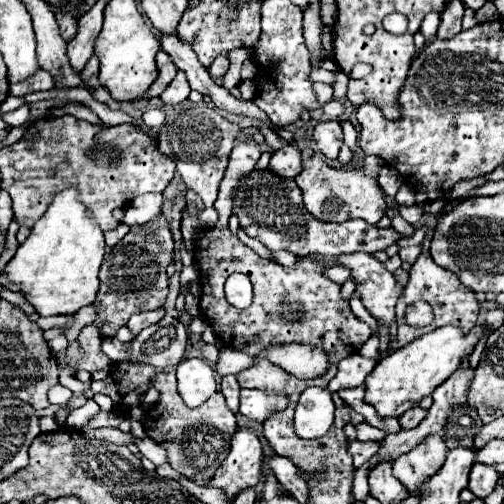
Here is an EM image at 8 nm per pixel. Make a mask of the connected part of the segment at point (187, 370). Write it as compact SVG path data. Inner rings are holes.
M201 358L183 360L177 366L177 382L177 390L183 402L191 408L201 406L201 402L205 402L209 396L217 392L213 370Z

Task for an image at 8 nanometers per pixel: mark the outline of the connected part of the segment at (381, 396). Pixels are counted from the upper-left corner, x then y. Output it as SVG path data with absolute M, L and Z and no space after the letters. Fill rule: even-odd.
M483 322L477 324L469 334L463 334L457 326L443 326L395 350L379 360L375 370L365 380L365 402L377 410L379 418L399 418L403 412L417 406L425 396L433 394L433 390L459 368L461 360L473 352L483 334Z

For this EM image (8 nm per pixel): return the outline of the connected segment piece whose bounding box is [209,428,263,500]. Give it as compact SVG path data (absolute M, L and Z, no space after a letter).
M241 428L231 440L231 450L209 486L219 488L227 500L233 500L239 490L251 488L261 480L263 450L257 434L251 428Z

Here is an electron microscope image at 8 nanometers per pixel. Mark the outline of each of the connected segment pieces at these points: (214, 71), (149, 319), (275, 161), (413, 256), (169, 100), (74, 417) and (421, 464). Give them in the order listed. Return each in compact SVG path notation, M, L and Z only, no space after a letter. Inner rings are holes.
M219 54L219 56L213 60L213 64L209 66L209 74L211 74L213 78L221 78L221 76L227 72L227 68L229 68L227 56L225 56L225 54Z
M163 308L153 310L153 312L139 312L139 314L133 314L133 318L129 320L127 328L129 328L133 334L139 334L143 328L147 328L147 326L151 326L151 324L157 324L163 316L165 316L165 310L163 310Z
M283 146L271 156L269 170L279 178L295 178L301 172L301 154L295 146Z
M419 244L419 246L405 246L405 248L401 248L401 250L399 250L399 256L401 256L401 260L403 260L403 262L413 264L413 262L419 258L421 250L423 250L423 244Z
M179 70L177 76L175 76L175 80L163 90L161 100L163 100L165 104L179 104L179 102L187 100L189 92L191 92L191 88L189 88L189 82L187 82L187 78L185 78L185 72Z
M89 399L82 407L74 410L67 417L65 426L67 428L81 429L99 411L99 405L93 399Z
M429 436L411 452L399 456L392 463L393 475L409 490L409 494L425 496L429 494L423 488L423 482L437 474L441 462L445 462L447 446L441 436Z

